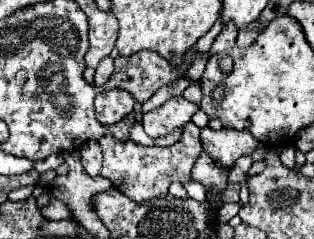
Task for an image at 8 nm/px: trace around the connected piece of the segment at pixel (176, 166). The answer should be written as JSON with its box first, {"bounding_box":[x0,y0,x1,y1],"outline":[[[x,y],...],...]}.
{"bounding_box":[98,121,202,203],"outline":[[[192,121],[182,127],[180,141],[170,147],[142,147],[142,145],[134,145],[132,141],[120,143],[120,141],[114,141],[112,137],[102,137],[98,143],[104,153],[100,175],[108,177],[116,189],[120,189],[124,195],[128,195],[136,203],[144,203],[162,193],[168,193],[168,185],[172,181],[188,183],[192,165],[196,157],[202,153],[200,129]]]}

